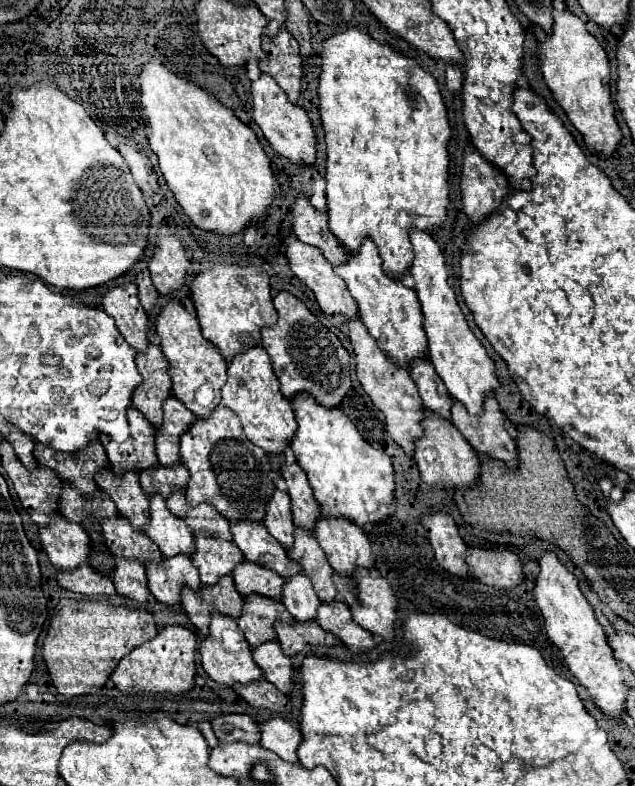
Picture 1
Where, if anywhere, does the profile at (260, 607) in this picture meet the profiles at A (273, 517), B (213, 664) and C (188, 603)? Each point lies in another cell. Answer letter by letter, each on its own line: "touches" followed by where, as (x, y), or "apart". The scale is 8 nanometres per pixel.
A: apart
B: touches (243, 634)
C: touches (242, 609)

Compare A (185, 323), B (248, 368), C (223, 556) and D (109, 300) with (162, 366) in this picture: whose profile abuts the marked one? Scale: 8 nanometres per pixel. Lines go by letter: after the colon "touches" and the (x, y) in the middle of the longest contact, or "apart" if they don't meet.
A: touches (169, 369)
B: apart
C: apart
D: touches (144, 351)

